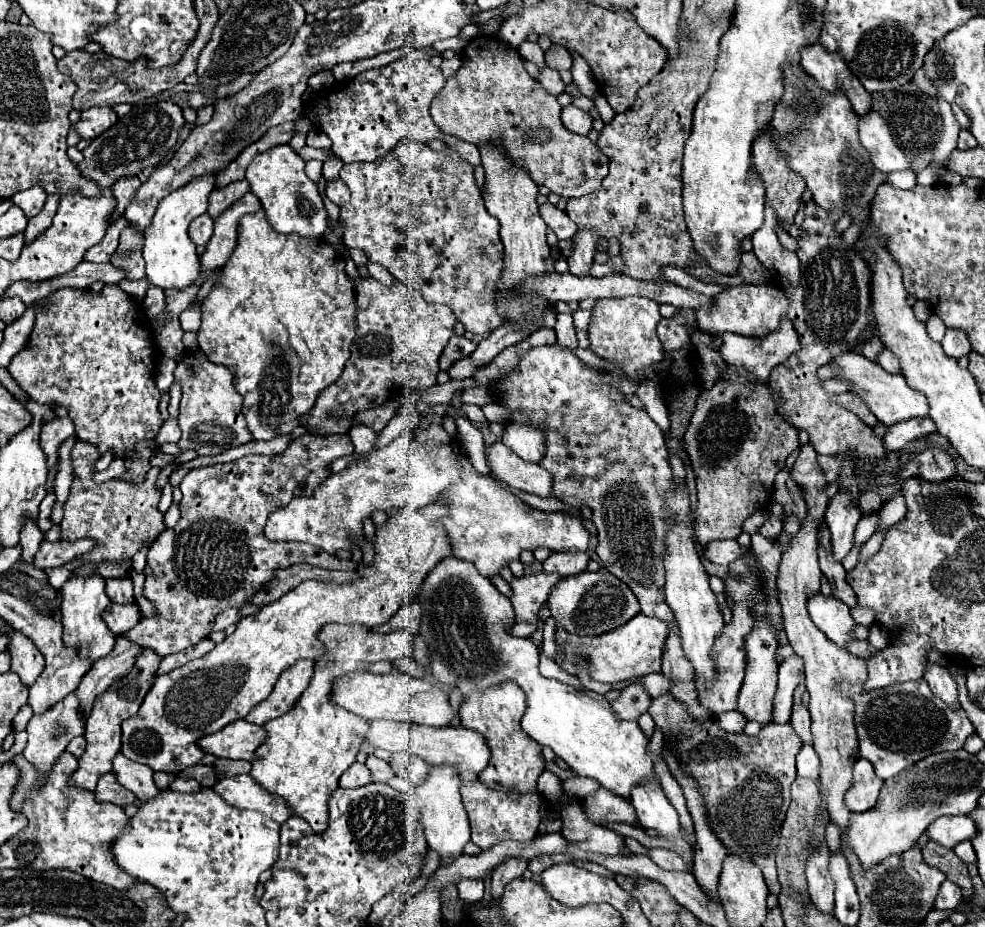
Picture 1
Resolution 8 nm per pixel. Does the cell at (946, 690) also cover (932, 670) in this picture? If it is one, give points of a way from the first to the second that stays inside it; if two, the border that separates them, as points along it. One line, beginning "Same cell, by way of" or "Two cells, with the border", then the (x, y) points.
Same cell, by way of (939, 682)

